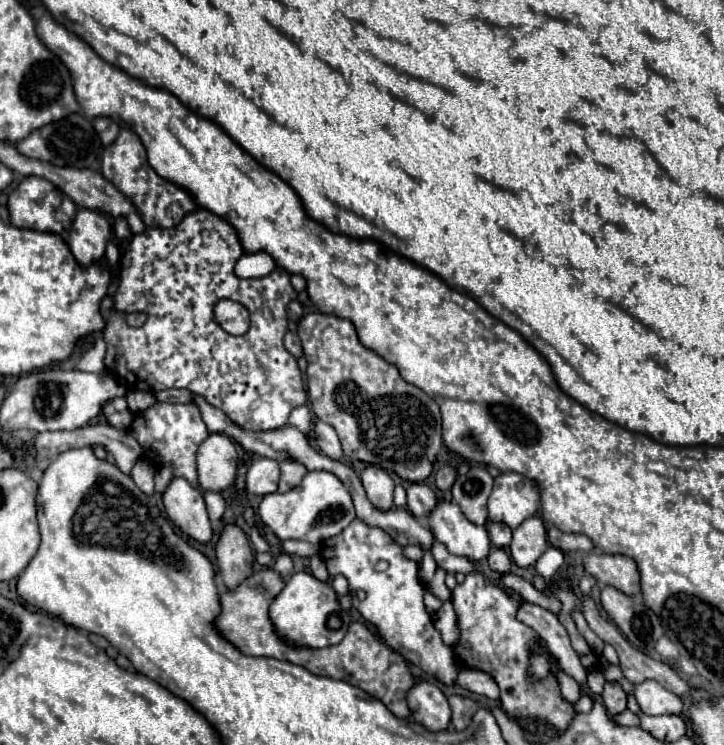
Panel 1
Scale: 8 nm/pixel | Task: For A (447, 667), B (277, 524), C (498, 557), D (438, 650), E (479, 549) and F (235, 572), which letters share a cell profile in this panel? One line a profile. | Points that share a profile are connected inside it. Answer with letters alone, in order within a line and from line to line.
A D
B
C
E
F

